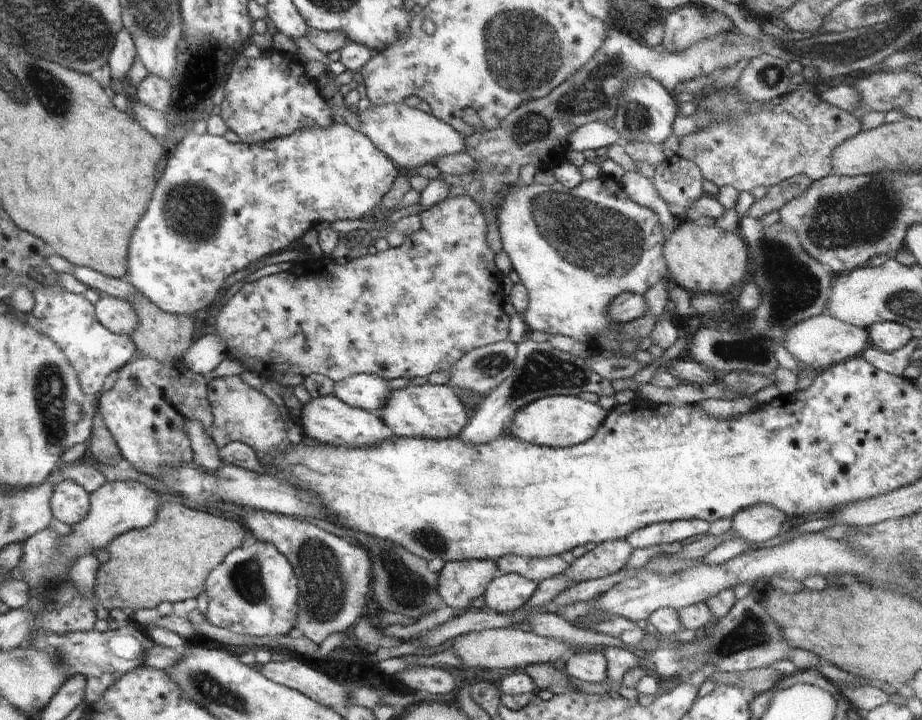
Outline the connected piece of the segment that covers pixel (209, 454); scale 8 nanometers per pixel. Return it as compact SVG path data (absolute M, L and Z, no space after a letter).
M195 421L186 422L185 432L190 440L193 464L208 473L216 473L224 463L209 432L204 431L204 428Z

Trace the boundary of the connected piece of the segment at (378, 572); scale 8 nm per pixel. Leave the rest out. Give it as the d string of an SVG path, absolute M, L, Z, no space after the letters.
M352 530L350 535L356 538L372 560L371 585L374 598L380 609L388 613L399 613L408 618L419 619L422 615L436 611L443 606L437 590L439 574L430 570L429 562L415 556L392 540L380 539L368 533Z

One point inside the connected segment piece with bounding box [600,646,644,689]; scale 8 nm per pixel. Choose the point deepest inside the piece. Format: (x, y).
(619, 660)

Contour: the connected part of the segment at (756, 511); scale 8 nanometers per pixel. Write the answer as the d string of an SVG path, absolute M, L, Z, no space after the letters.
M761 503L738 512L731 520L731 528L741 539L763 543L778 536L787 517L780 510Z

